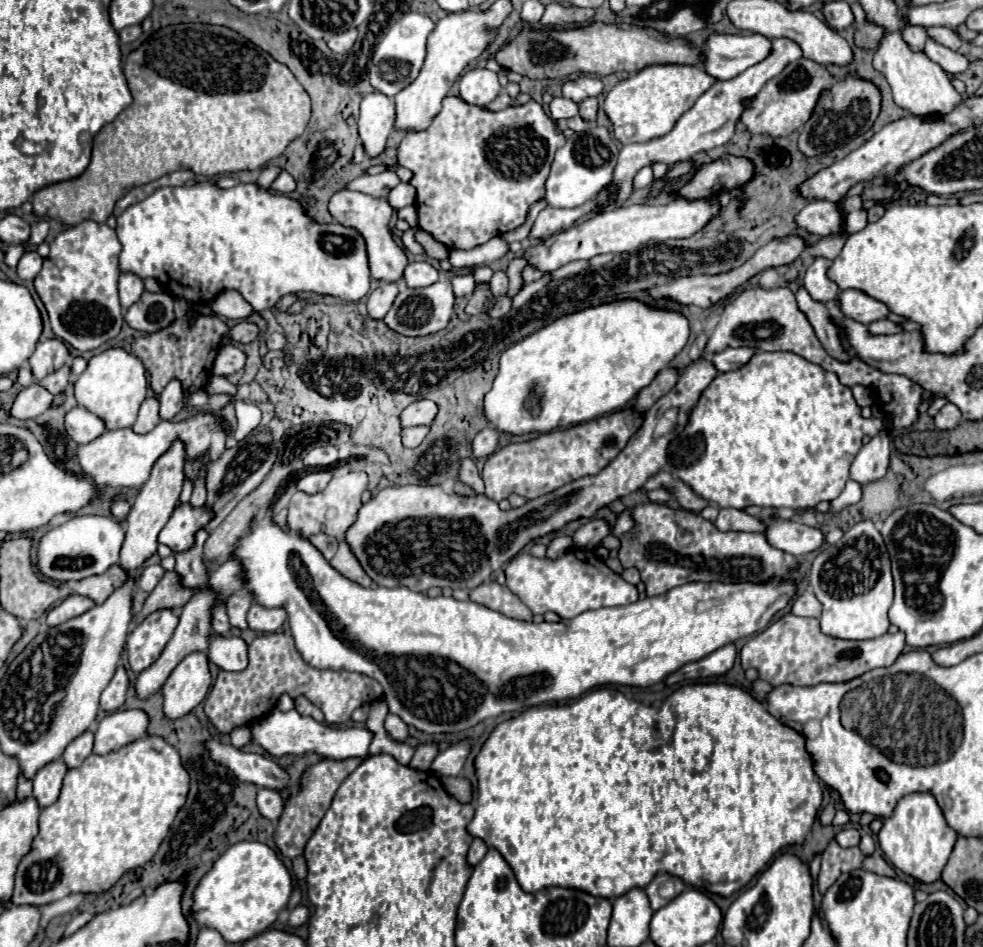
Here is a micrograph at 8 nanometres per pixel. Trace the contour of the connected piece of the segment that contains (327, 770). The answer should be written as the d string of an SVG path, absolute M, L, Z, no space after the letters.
M344 759L344 761L318 761L310 765L300 779L300 787L290 799L284 803L284 813L278 819L278 825L274 829L274 843L280 849L280 853L288 859L294 859L302 855L304 843L308 841L308 835L316 829L316 823L324 817L324 811L328 809L328 803L332 803L332 795L340 787L340 783L362 763L362 759Z

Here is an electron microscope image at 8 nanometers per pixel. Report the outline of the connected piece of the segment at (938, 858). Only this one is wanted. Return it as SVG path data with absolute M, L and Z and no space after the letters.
M912 793L902 797L894 807L894 813L884 819L884 825L878 833L878 843L888 863L922 883L940 879L940 873L956 839L956 833L948 827L948 823L944 823L944 815L936 799L932 799L932 795L928 793Z

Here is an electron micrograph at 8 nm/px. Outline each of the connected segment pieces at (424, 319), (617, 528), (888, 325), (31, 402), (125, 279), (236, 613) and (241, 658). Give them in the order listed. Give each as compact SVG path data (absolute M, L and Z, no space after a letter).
M440 279L430 287L422 287L422 289L412 289L410 291L410 299L408 299L408 289L402 289L392 305L392 309L388 311L388 315L384 317L384 323L400 333L400 335L412 335L412 337L420 337L420 335L430 335L436 333L440 329L444 329L450 323L454 311L454 293L452 293L452 283L448 279Z
M624 511L624 513L620 513L620 517L616 519L616 523L614 523L614 535L616 537L622 537L622 535L626 535L636 523L632 523L634 519L630 517L630 513L628 511Z
M880 319L880 321L874 321L868 325L868 331L872 335L892 335L896 331L900 331L900 327L888 319Z
M34 383L34 385L22 389L22 393L16 397L16 401L12 405L12 417L20 419L20 421L38 417L50 407L52 399L54 399L54 395L46 387Z
M120 275L120 283L118 283L118 293L120 293L120 305L126 311L132 303L140 301L140 295L144 293L144 283L140 277L136 275Z
M240 591L227 598L226 610L228 617L230 617L230 625L246 629L246 613L252 605L252 595L248 595L248 591Z
M212 635L208 659L226 671L242 671L248 665L248 645L234 635Z

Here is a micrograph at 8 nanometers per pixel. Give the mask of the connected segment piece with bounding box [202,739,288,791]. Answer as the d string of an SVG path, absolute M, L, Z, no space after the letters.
M216 739L204 741L202 745L216 765L230 769L240 781L254 783L258 787L268 787L274 791L288 785L288 773L278 767L272 759L266 759L256 753L244 753Z

